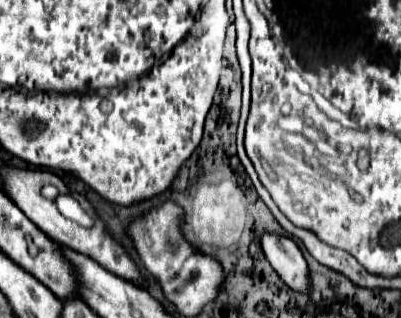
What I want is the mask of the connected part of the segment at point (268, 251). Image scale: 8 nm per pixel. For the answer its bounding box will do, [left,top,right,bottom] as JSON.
[260,231,310,293]

